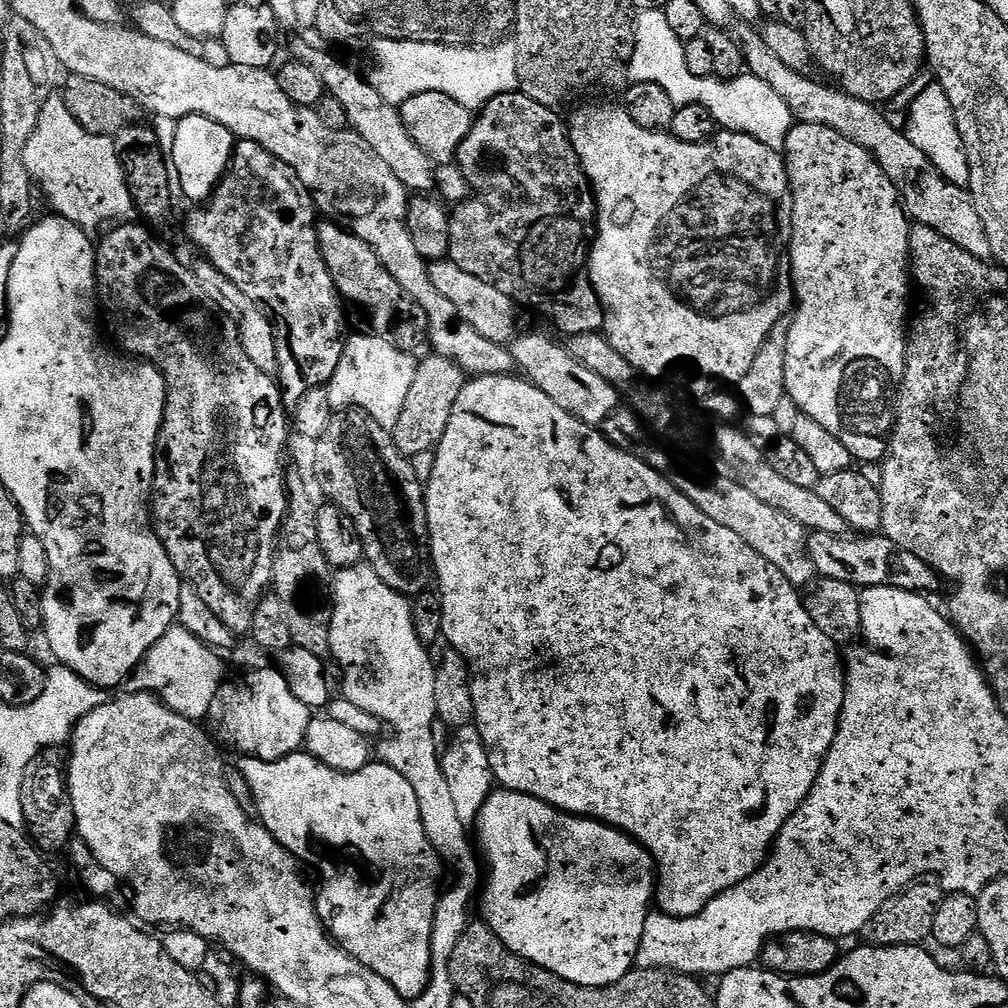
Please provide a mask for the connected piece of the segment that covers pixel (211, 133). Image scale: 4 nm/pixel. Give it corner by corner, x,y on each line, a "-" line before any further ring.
181,116
177,126
177,138
174,141
173,152
170,155
170,164
178,177
178,184
184,187
184,192
196,202
207,202
212,199
216,185
224,178
232,162
232,153
235,152
238,143
237,137
226,126
211,120
209,116

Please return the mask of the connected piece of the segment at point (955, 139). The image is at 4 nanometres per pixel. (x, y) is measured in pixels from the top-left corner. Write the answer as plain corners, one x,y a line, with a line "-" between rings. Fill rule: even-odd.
933,82
929,88
924,88
916,96
912,109
908,112
908,126
906,133
910,142
918,146
933,167
948,181
949,184
959,186
968,183
968,160
969,153
962,135
961,125
958,123
958,113
951,97
944,89
944,85

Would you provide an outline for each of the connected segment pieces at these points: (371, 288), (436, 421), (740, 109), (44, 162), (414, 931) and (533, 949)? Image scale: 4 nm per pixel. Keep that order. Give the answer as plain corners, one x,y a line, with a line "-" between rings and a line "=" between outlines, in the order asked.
336,224
319,225
319,250
324,256
328,273
334,278
336,289
345,301
353,300
356,304
369,310
380,330
386,330
400,310
411,308
413,301
400,283
387,272
381,258
367,240
357,236
353,231
347,232
=
437,352
431,355
419,361
414,383
406,396
406,406
391,429
395,446
409,460
414,460
414,457
426,452
431,453
440,444
446,426
449,425
454,402
458,400
468,380
464,369
448,356
=
644,10
635,21
636,49
628,67
631,83
654,82
664,86
677,107
702,104
711,110
717,125
725,131
748,133
766,146
783,151
789,130
796,119
786,100
761,78
749,72
733,80
721,80
716,76
698,76
686,62
685,43
674,34
667,15
660,10
=
54,95
48,100
28,149
31,176
40,183
40,186
42,181
51,204
56,207
53,209
59,215
89,226
88,224
104,224
107,220
124,222
131,217
128,215
132,211
137,211
138,205
115,139
111,135
103,136
87,131
73,116
68,103
61,95
=
304,750
278,761
242,760
238,768
253,788
259,823
301,861
316,863
324,879
324,893
319,893
318,907
331,935
356,960
373,968
383,980
389,980
401,996
422,995
432,978
431,936
435,908
442,897
442,861
426,832
412,783
383,762
370,762
362,770
340,772
=
499,790
493,791
488,797
488,801
485,802
483,807
478,812
480,817
480,840
484,843
484,852
488,855
488,864
486,868
486,884
488,880
488,889
484,892
484,904
482,904
483,913
491,913
492,916
489,918
492,924
496,924
496,929
500,932
500,936
504,936
508,939
508,944
512,944
512,948
520,948
520,952
524,952
524,956
529,956
532,964
544,968
546,971
550,971
556,977
562,980
569,980
572,983
576,983
578,986
586,986
587,988
605,988
610,986
614,982
618,982
622,978
626,978
628,972
633,971
637,967
636,955
640,950
640,944
644,940
644,931
646,930
646,922
648,921
650,913
654,908
654,897
658,892
658,884
656,888
656,864
657,861
654,859
652,852
648,850
635,836
629,834
627,831
621,830
618,827
613,827
609,823
605,823
603,820
595,818
589,818
587,816
574,816
570,812
564,812
556,808
553,804
548,804
545,800
540,800
537,796
531,796
525,792
517,792
515,790

